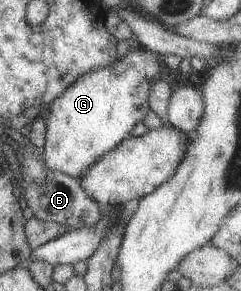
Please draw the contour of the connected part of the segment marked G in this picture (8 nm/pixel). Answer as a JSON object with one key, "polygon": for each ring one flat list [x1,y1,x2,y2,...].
{"polygon":[[133,50,106,68,94,69,70,85,51,104,47,118,46,142,42,147,44,166,77,180,99,158,130,137,136,123,148,114,149,86,155,79,165,79,168,70,161,57,151,51]]}

